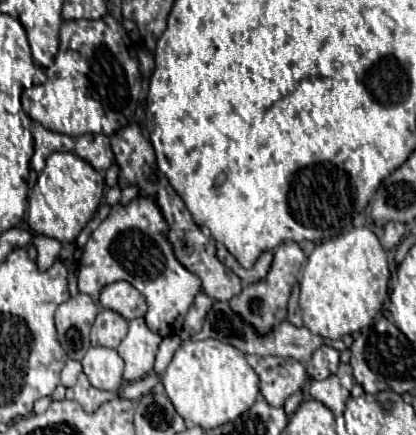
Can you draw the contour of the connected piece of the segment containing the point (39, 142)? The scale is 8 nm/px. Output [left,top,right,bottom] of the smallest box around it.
[30,123,66,172]

